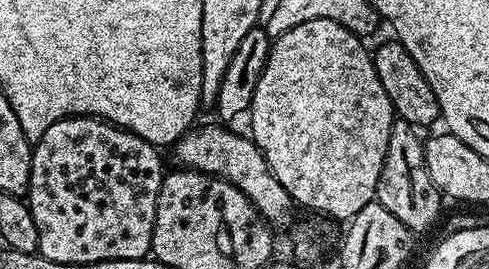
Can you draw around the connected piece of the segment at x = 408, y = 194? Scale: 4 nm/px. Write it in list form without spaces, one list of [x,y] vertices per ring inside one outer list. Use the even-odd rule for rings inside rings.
[[[393,121],[390,128],[390,144],[386,144],[386,160],[378,176],[375,201],[380,203],[386,212],[398,216],[402,224],[411,230],[413,235],[420,236],[436,222],[440,214],[440,189],[430,180],[430,168],[426,168],[425,139],[419,138],[417,127],[409,122]]]

